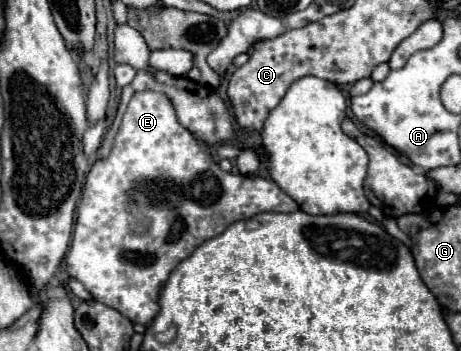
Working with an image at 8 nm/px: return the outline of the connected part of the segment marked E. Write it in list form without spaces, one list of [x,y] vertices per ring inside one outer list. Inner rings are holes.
[[[135,92],[115,136],[111,154],[105,160],[97,160],[87,174],[83,198],[77,206],[71,248],[65,256],[67,272],[77,278],[95,300],[121,312],[131,322],[147,326],[159,312],[159,292],[169,274],[185,256],[193,254],[197,244],[221,234],[233,220],[249,218],[255,212],[295,212],[297,208],[297,202],[271,180],[223,174],[209,146],[179,124],[173,102],[165,94]],[[131,222],[147,222],[147,228],[131,232]]]

